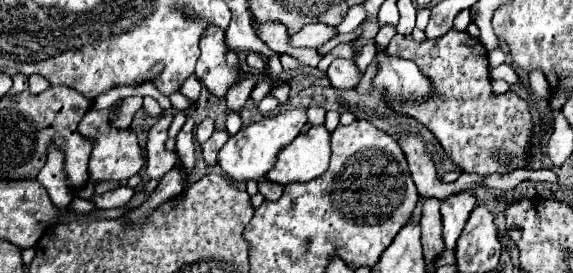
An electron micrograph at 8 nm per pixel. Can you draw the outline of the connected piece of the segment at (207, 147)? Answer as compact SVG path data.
M213 132L213 136L201 146L203 148L203 158L205 158L207 166L215 166L217 164L217 152L227 142L227 138L229 138L227 132Z

